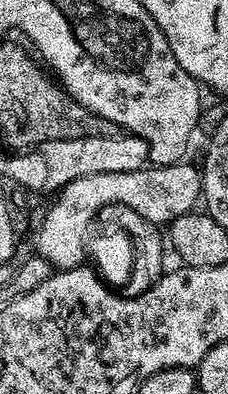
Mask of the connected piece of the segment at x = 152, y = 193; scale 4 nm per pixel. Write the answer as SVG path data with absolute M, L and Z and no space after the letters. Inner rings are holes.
M176 162L135 170L133 174L91 174L69 182L59 189L51 209L43 216L43 225L35 236L34 251L51 263L52 269L78 268L88 251L89 233L95 215L110 204L131 208L158 226L170 225L181 214L192 211L203 195L203 173L198 167Z

